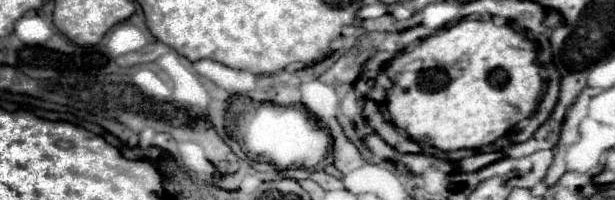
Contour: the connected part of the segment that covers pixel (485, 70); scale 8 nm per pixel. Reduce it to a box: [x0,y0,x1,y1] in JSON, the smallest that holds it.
[386,20,542,152]

